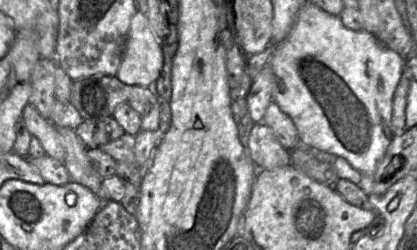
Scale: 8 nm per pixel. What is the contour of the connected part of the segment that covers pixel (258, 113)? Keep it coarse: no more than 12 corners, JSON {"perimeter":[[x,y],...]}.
{"perimeter":[[266,65],[252,80],[247,109],[263,121],[272,102],[274,74]]}

